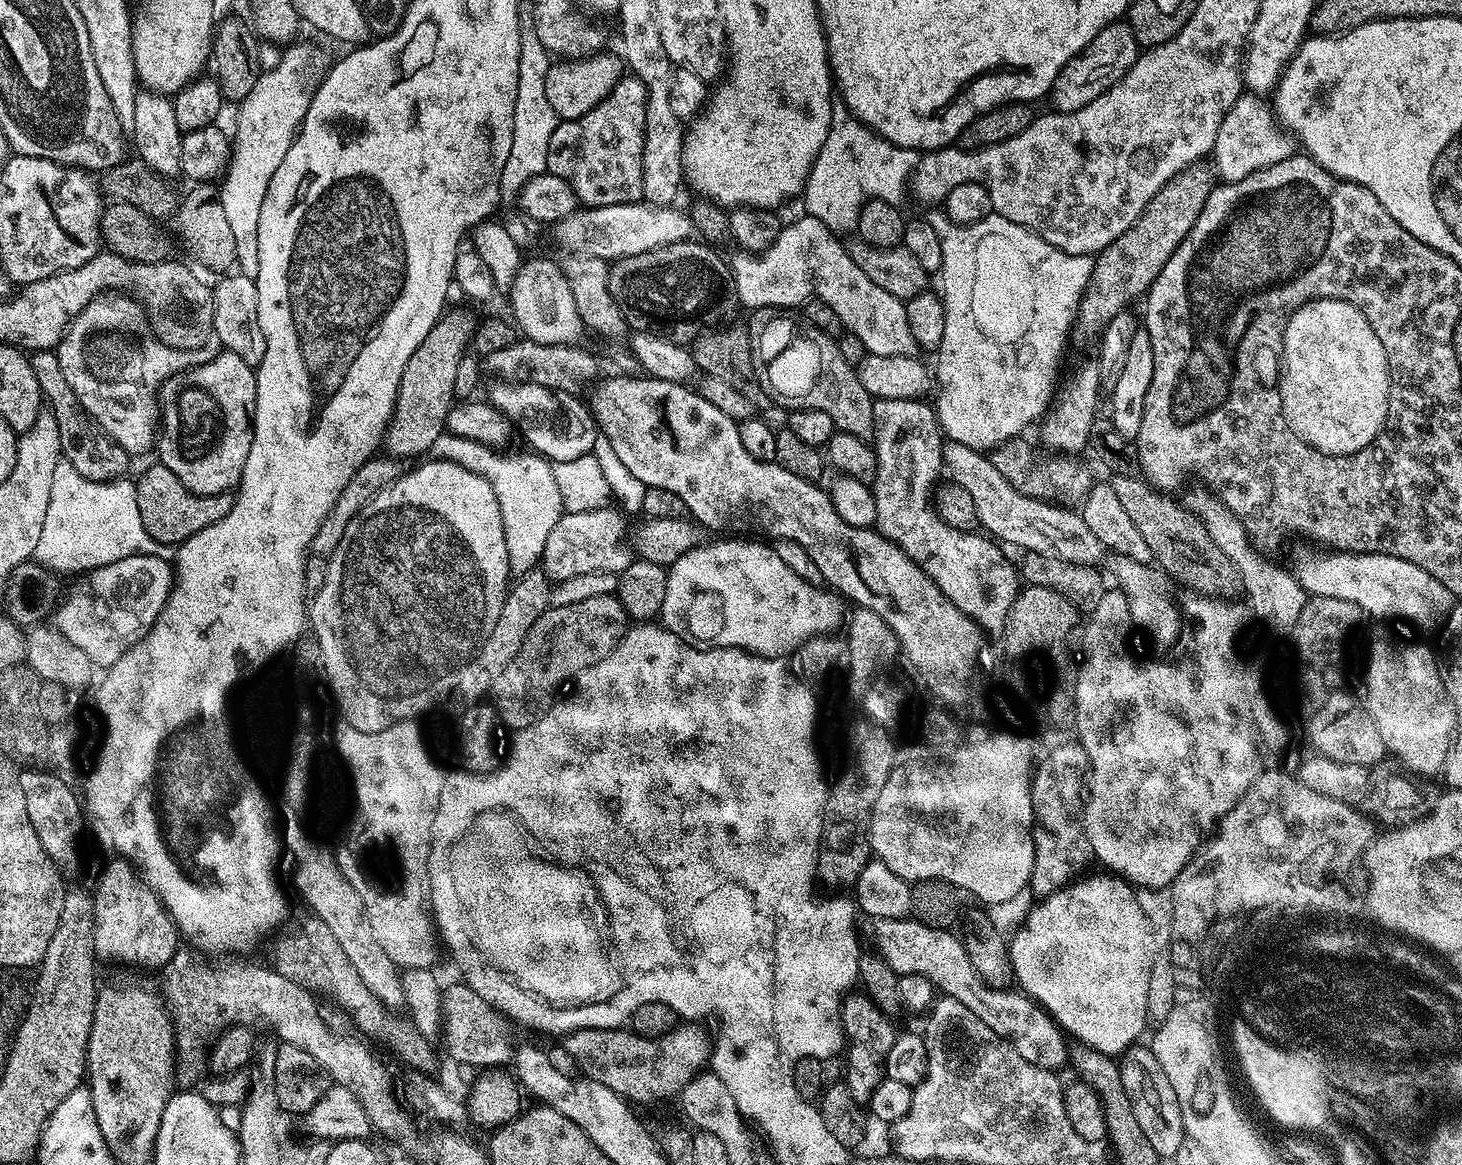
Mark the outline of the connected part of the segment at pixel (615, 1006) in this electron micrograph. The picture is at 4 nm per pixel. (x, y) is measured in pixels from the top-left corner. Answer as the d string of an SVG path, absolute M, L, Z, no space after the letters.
M462 964L457 967L457 971L463 981L505 1019L542 1034L563 1037L571 1032L577 1032L578 1029L619 1028L623 1027L635 1012L632 1008L632 996L636 996L636 992L620 992L620 996L616 996L612 1004L596 1004L596 1008L572 1008L572 1012L552 1012L552 1008L544 1008L544 1004L536 1004L536 1000L528 1000L528 996L524 996L520 988L512 989L512 985L508 984L503 976L496 976L496 972L492 972L492 968L484 968L484 964L476 964L476 968L464 968Z

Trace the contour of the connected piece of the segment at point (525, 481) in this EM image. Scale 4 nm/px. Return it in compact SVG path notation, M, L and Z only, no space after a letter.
M447 430L436 439L430 453L433 460L449 460L490 482L502 516L508 570L513 577L519 578L541 563L546 538L550 538L554 522L558 522L565 509L554 482L552 465L548 460L539 454L502 455L504 454L501 451L479 444L468 437L455 436Z

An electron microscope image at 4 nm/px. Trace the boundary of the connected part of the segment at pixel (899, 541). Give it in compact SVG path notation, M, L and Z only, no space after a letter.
M873 399L872 423L876 450L876 477L870 487L876 531L900 547L940 587L942 594L946 594L946 598L950 598L950 602L954 602L958 610L962 610L976 623L977 628L985 633L1003 633L1011 608L1021 592L1022 577L1017 565L1008 561L1007 554L1003 552L1005 549L995 539L976 530L963 532L950 526L937 511L934 493L941 479L940 472L942 476L944 453L942 429L936 419L935 407L924 400Z

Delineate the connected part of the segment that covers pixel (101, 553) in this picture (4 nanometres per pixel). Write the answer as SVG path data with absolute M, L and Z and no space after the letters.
M61 458L54 470L54 486L50 486L50 506L42 538L38 538L35 563L53 574L83 574L131 556L153 556L172 562L176 548L159 544L146 534L142 514L138 514L136 485L131 479L112 480L109 484L90 482L90 478L82 478L68 460Z

